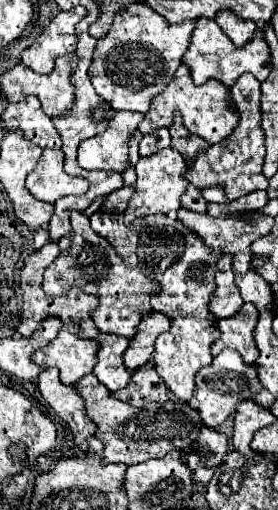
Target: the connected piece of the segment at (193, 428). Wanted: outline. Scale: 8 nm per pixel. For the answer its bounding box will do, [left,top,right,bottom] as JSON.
[76,375,202,465]

